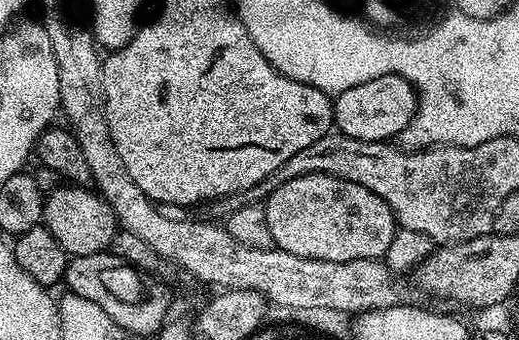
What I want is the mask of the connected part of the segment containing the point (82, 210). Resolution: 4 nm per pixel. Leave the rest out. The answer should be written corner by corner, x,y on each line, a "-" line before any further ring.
70,183
46,194
41,223
71,257
110,250
111,241
117,232
117,222
109,203
105,203
98,192

